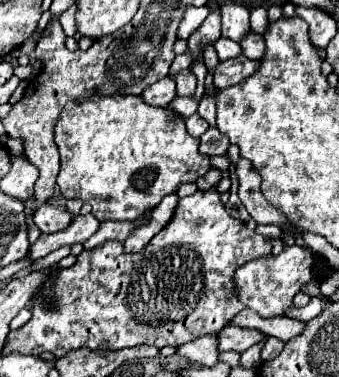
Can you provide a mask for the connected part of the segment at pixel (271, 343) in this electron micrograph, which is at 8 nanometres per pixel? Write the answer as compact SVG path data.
M269 337L261 351L261 360L270 361L278 356L284 347L284 342L276 337Z

